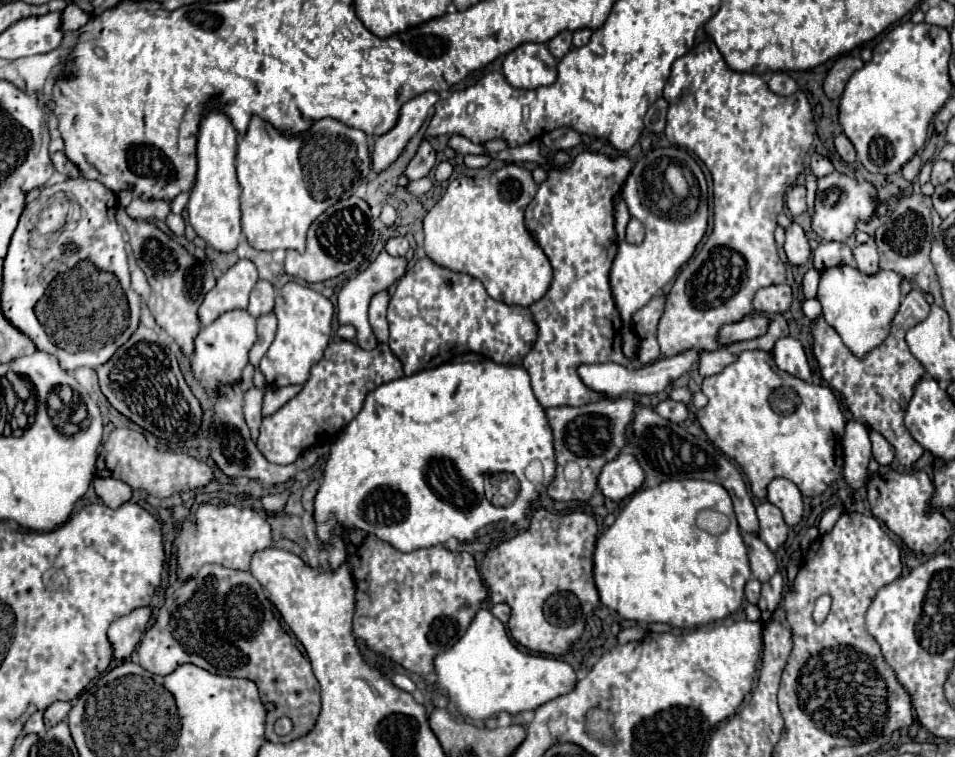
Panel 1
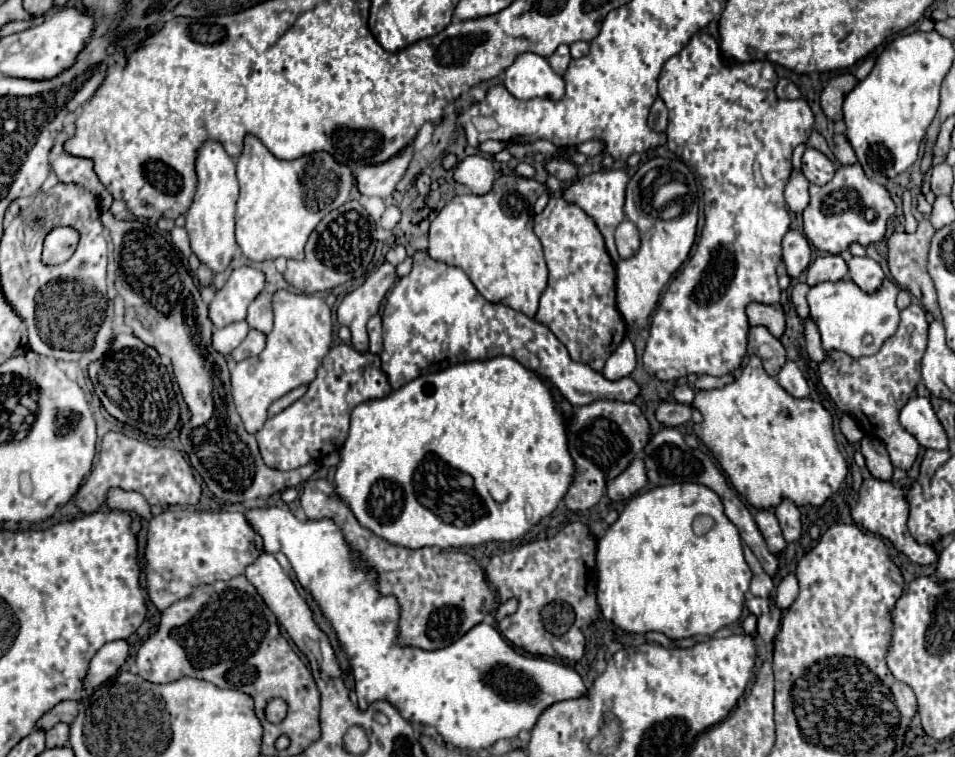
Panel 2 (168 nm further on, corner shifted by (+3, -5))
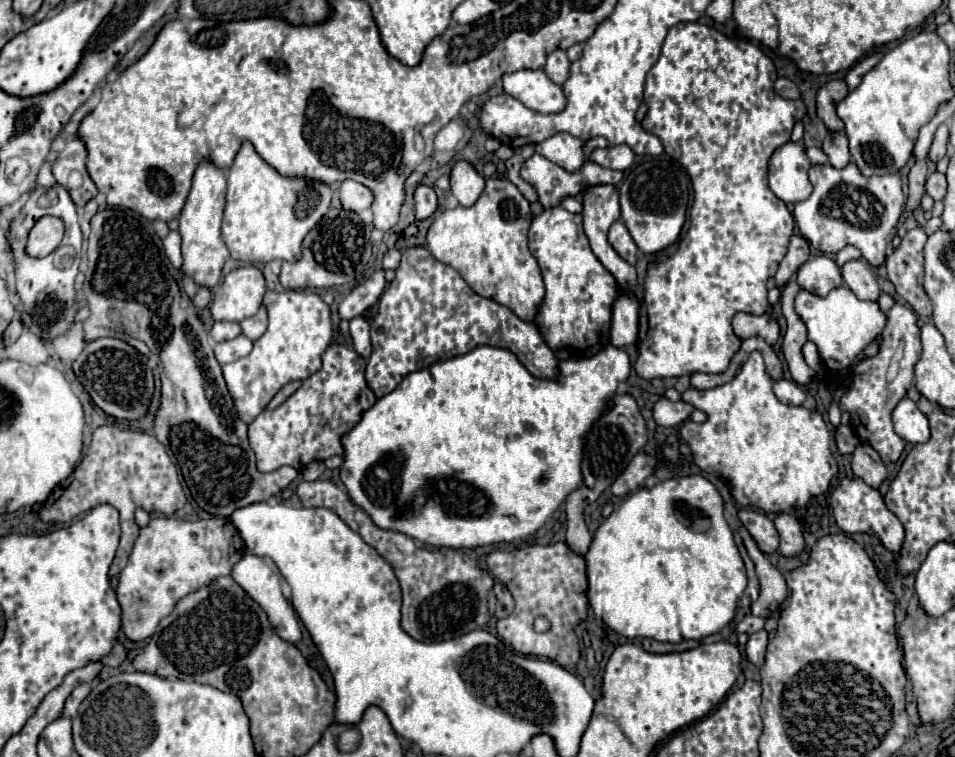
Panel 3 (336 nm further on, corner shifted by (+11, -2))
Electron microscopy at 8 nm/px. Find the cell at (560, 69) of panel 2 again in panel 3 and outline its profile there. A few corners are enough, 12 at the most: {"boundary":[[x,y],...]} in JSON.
{"boundary":[[555,49],[545,63],[545,73],[557,85],[569,77],[567,53]]}

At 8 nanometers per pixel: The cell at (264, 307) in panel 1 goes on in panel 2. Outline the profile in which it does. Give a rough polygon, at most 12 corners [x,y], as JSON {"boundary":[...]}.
{"boundary":[[271,294],[249,306],[247,324],[263,334],[273,328]]}

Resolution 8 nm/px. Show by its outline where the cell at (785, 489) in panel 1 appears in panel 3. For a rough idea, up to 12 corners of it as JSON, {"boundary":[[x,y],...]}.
{"boundary":[[775,517],[779,551],[787,557],[803,551],[803,533],[795,517]]}

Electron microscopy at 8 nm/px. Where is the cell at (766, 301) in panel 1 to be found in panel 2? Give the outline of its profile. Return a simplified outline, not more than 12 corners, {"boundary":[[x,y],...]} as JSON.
{"boundary":[[751,304],[751,326],[765,326],[775,338],[785,332],[785,312],[775,306]]}

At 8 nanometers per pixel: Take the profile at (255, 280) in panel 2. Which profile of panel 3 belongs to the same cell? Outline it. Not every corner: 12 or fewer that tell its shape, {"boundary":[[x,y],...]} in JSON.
{"boundary":[[247,265],[225,275],[209,303],[215,321],[257,313],[263,273]]}

